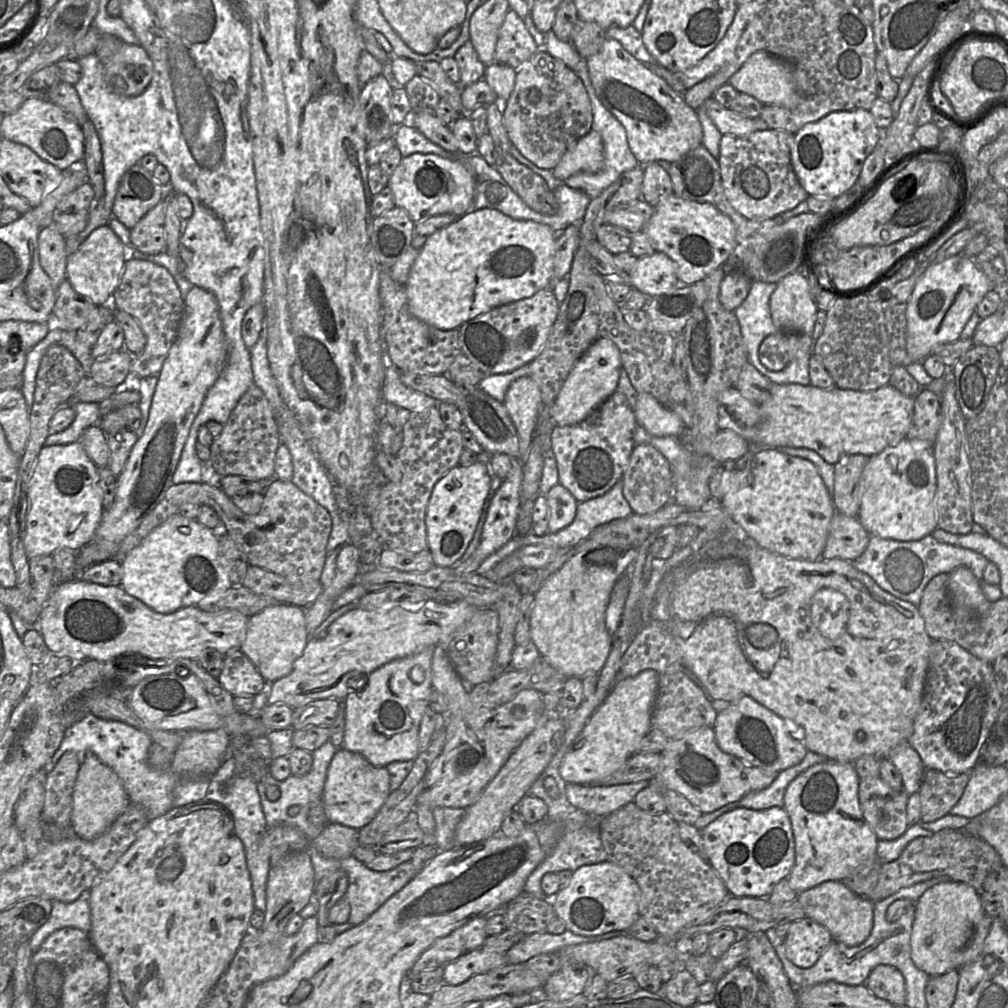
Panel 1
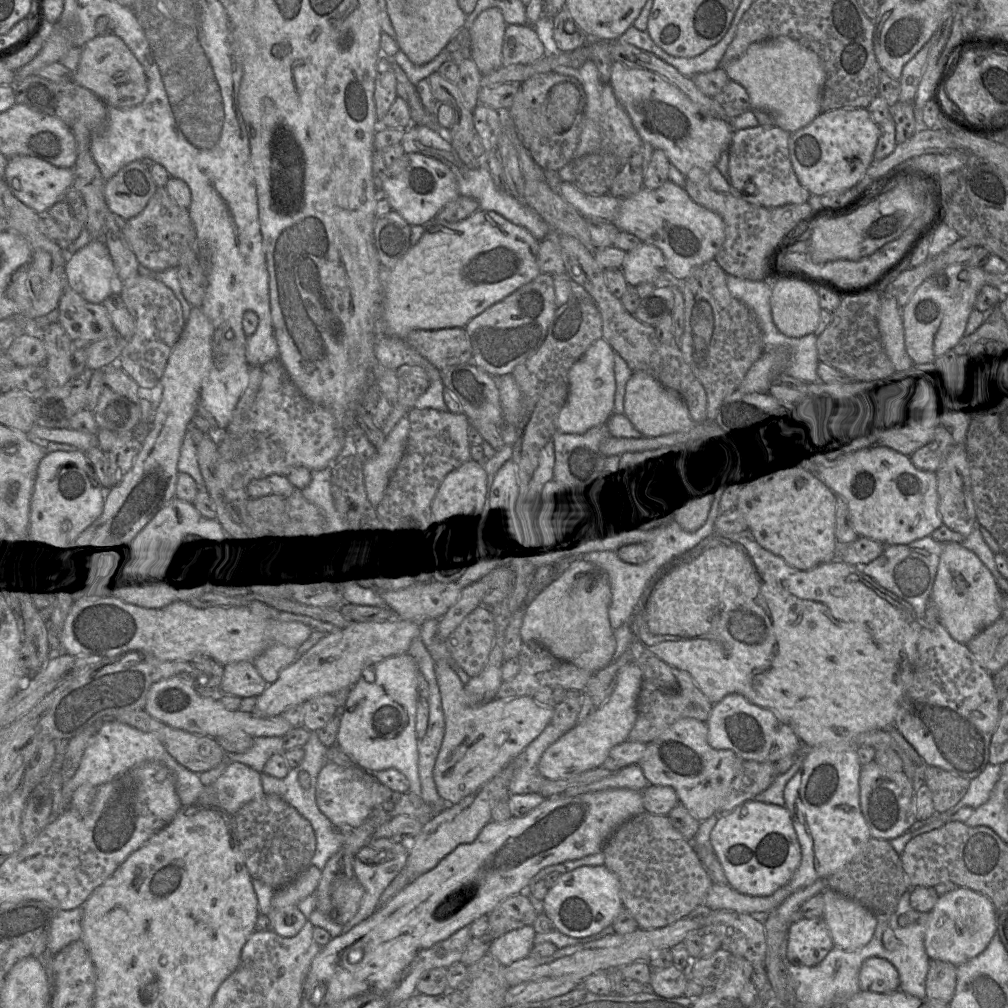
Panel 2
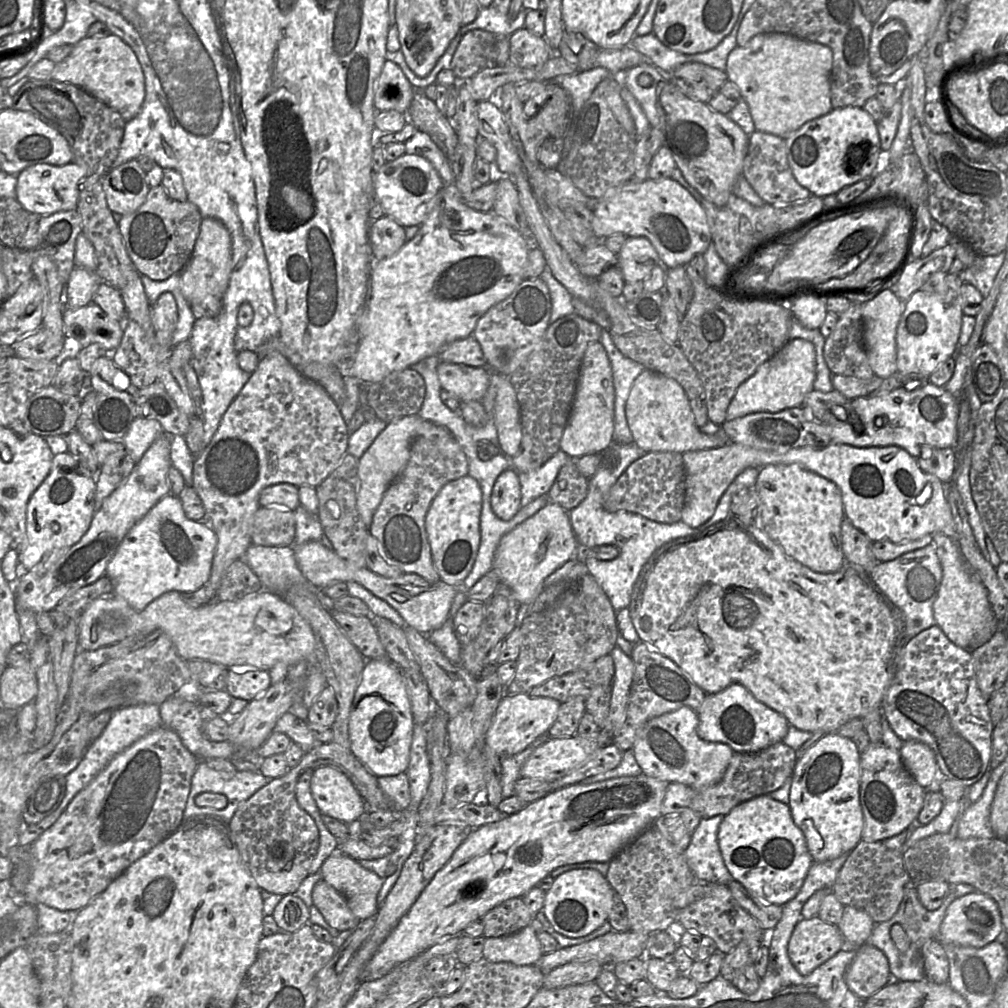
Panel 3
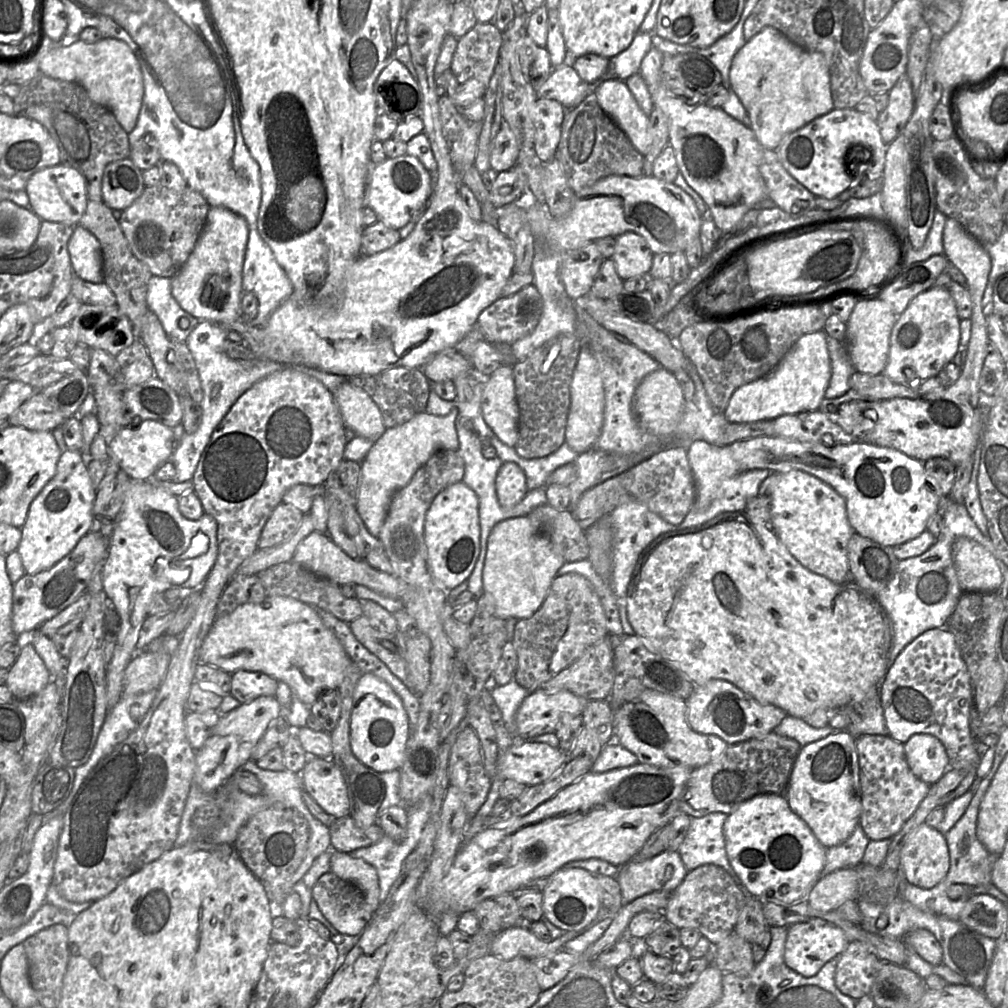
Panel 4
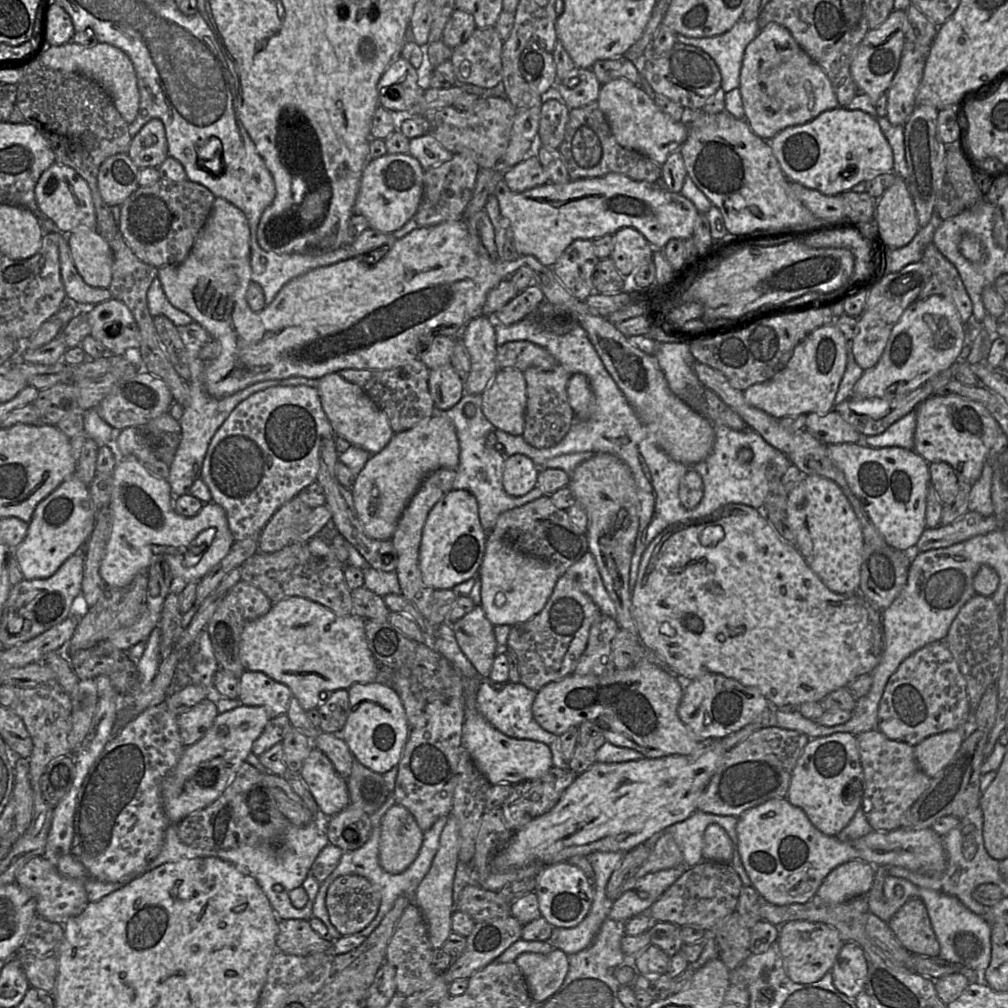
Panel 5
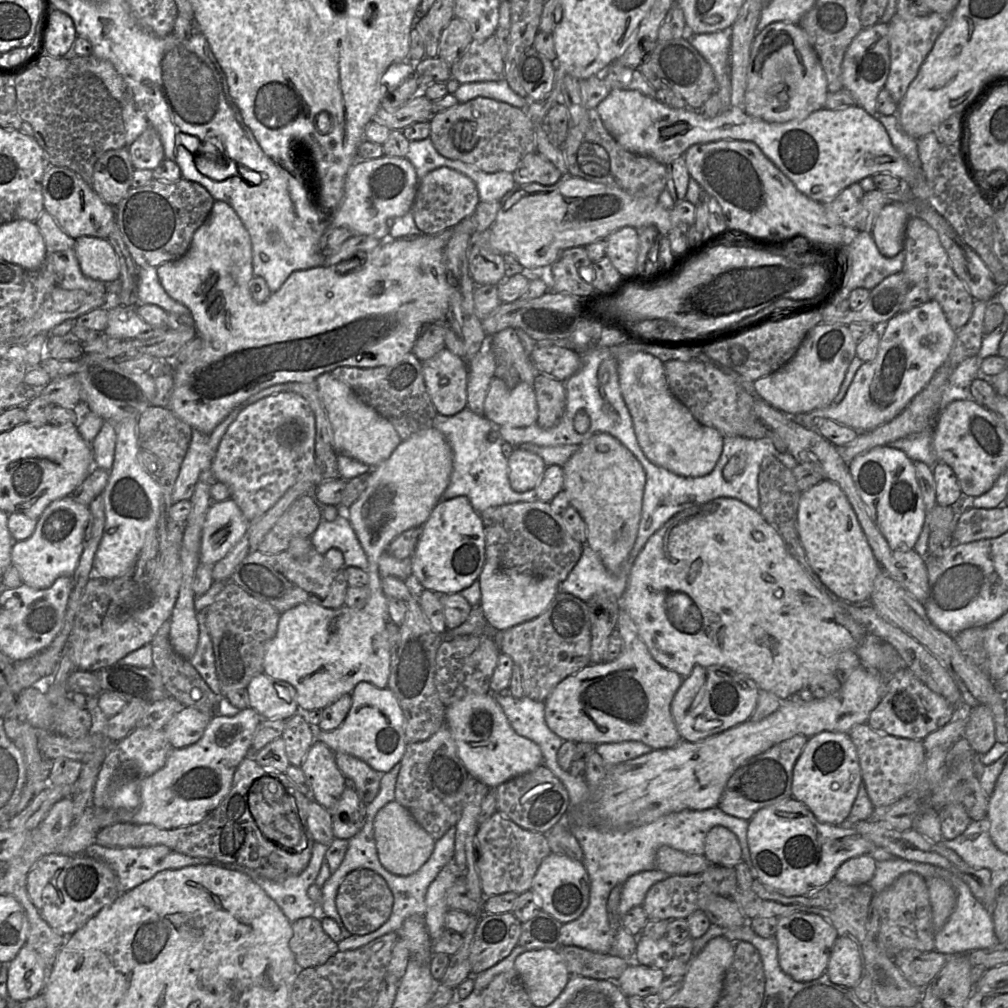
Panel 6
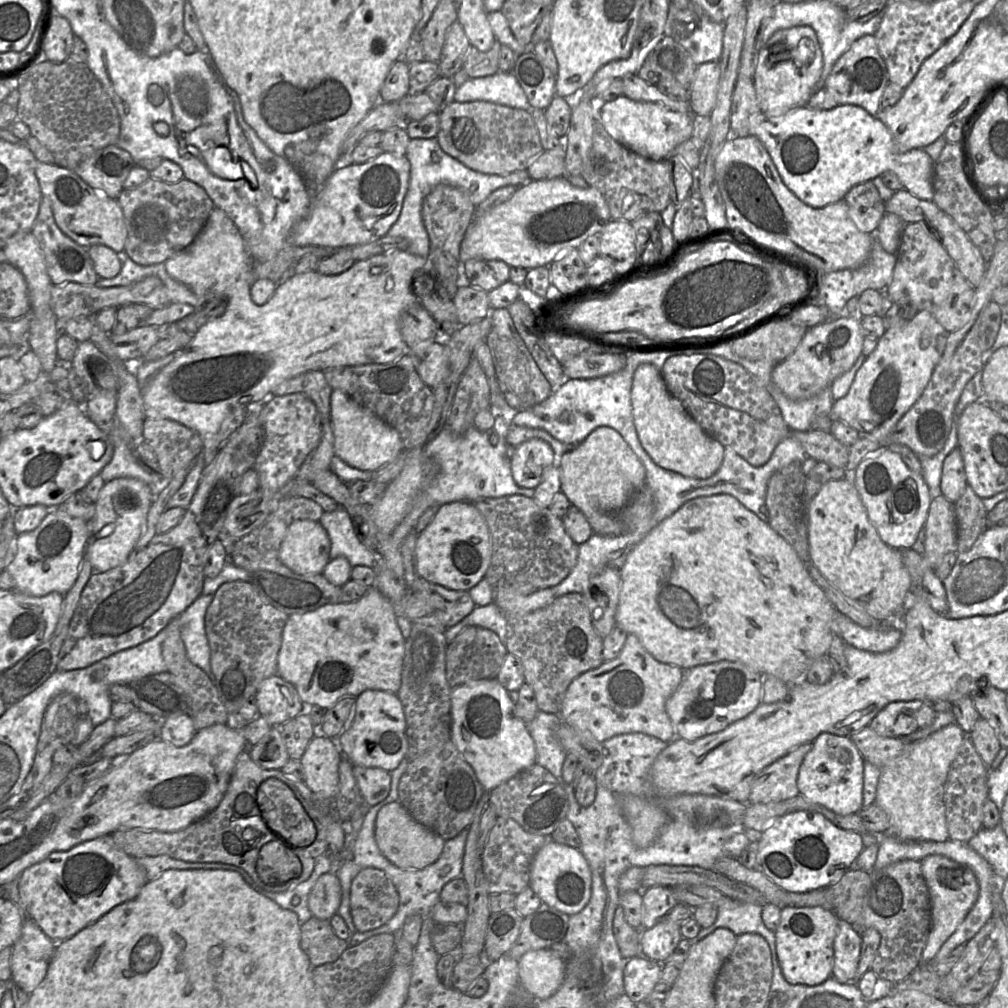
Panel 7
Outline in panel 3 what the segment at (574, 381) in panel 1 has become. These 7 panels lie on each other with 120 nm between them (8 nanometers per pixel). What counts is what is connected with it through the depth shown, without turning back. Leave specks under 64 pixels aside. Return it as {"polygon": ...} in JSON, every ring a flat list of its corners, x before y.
{"polygon":[[592,342,588,345,577,379,570,415,560,440,560,449,569,457,578,458,599,454,613,443,614,400,612,368,603,345]]}

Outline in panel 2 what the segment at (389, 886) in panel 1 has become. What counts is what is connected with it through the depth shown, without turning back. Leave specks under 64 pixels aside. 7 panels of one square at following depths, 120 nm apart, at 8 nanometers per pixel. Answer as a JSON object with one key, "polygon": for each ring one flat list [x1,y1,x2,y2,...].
{"polygon":[[357,857,353,861,354,877,363,886,364,894,356,914,344,924,342,933,351,930,355,925,371,916,379,907,380,896,385,886,404,868,407,859,394,861,384,866,371,867]]}

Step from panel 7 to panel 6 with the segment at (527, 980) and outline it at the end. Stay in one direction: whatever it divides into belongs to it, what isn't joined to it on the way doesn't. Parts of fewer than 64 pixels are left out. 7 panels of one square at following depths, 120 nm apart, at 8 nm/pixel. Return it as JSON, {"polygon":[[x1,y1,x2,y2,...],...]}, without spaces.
{"polygon":[[558,949,528,950,517,956,514,970,533,1006,550,1005,565,988,570,972]]}

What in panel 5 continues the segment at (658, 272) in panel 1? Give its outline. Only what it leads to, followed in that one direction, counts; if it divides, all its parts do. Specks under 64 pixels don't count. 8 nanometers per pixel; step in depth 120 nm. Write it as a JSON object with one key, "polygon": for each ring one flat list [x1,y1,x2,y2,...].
{"polygon":[[624,227,613,235,610,259,624,277,631,277,637,269,652,260,654,248,632,227]]}

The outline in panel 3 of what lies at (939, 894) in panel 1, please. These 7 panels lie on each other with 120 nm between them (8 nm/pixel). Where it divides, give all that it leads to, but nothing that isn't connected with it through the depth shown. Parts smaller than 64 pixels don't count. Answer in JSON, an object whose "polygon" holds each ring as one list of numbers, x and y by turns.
{"polygon":[[973,892,956,898,947,908,937,940,941,944,954,943,961,946,981,948,1001,939,1004,927,995,900,982,892]]}

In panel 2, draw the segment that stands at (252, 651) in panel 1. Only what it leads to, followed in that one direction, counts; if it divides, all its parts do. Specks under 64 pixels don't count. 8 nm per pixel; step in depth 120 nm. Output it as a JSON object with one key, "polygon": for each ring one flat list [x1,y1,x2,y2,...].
{"polygon":[[276,644,259,654,253,663,264,680,270,684,274,683,280,673,297,658,297,648]]}

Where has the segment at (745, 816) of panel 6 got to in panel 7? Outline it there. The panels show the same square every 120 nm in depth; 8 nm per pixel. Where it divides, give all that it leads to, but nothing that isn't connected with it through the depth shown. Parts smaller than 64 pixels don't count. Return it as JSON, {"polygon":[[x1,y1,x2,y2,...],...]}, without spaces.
{"polygon":[[812,743,802,744,757,773,748,804,777,802,798,795,798,771,811,748]]}

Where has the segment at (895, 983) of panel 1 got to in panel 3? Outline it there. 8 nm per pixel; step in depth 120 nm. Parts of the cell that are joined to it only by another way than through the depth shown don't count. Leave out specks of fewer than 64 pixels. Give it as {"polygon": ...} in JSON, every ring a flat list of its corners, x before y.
{"polygon":[[869,943,856,949,856,955,845,972,848,988,861,1001,868,999,892,980,886,956]]}

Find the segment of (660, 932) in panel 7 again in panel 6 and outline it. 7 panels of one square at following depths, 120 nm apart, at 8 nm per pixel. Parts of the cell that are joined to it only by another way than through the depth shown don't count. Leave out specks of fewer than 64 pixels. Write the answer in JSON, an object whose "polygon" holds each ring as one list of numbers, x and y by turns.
{"polygon":[[638,936,634,961,646,967,663,970,674,957,674,947,665,937,650,939]]}

